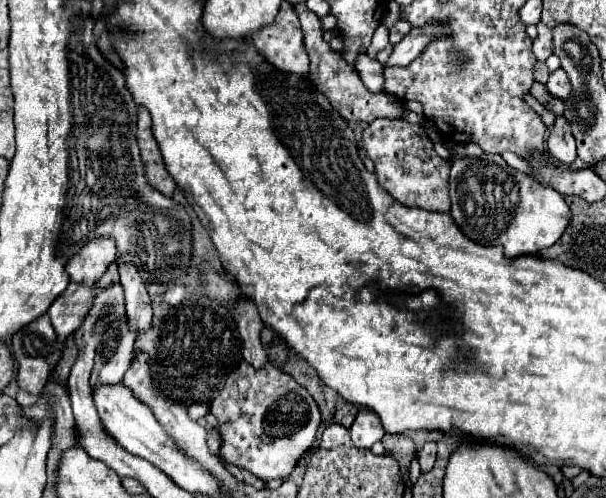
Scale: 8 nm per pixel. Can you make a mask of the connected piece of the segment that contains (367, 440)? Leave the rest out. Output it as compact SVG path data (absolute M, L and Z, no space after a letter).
M361 410L357 414L353 426L349 428L349 432L351 432L355 446L359 446L359 448L371 448L375 442L379 442L385 436L379 416L371 410Z

